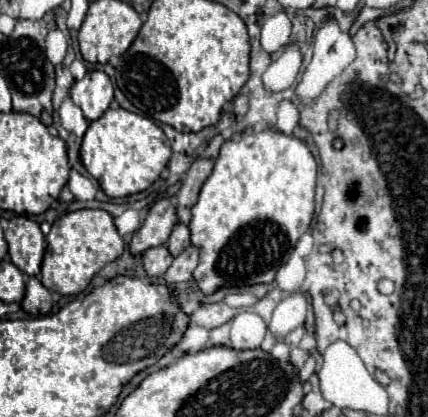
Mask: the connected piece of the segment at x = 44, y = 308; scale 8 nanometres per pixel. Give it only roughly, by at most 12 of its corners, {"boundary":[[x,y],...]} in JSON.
{"boundary":[[36,277],[26,283],[22,309],[46,315],[52,309],[50,291]]}

